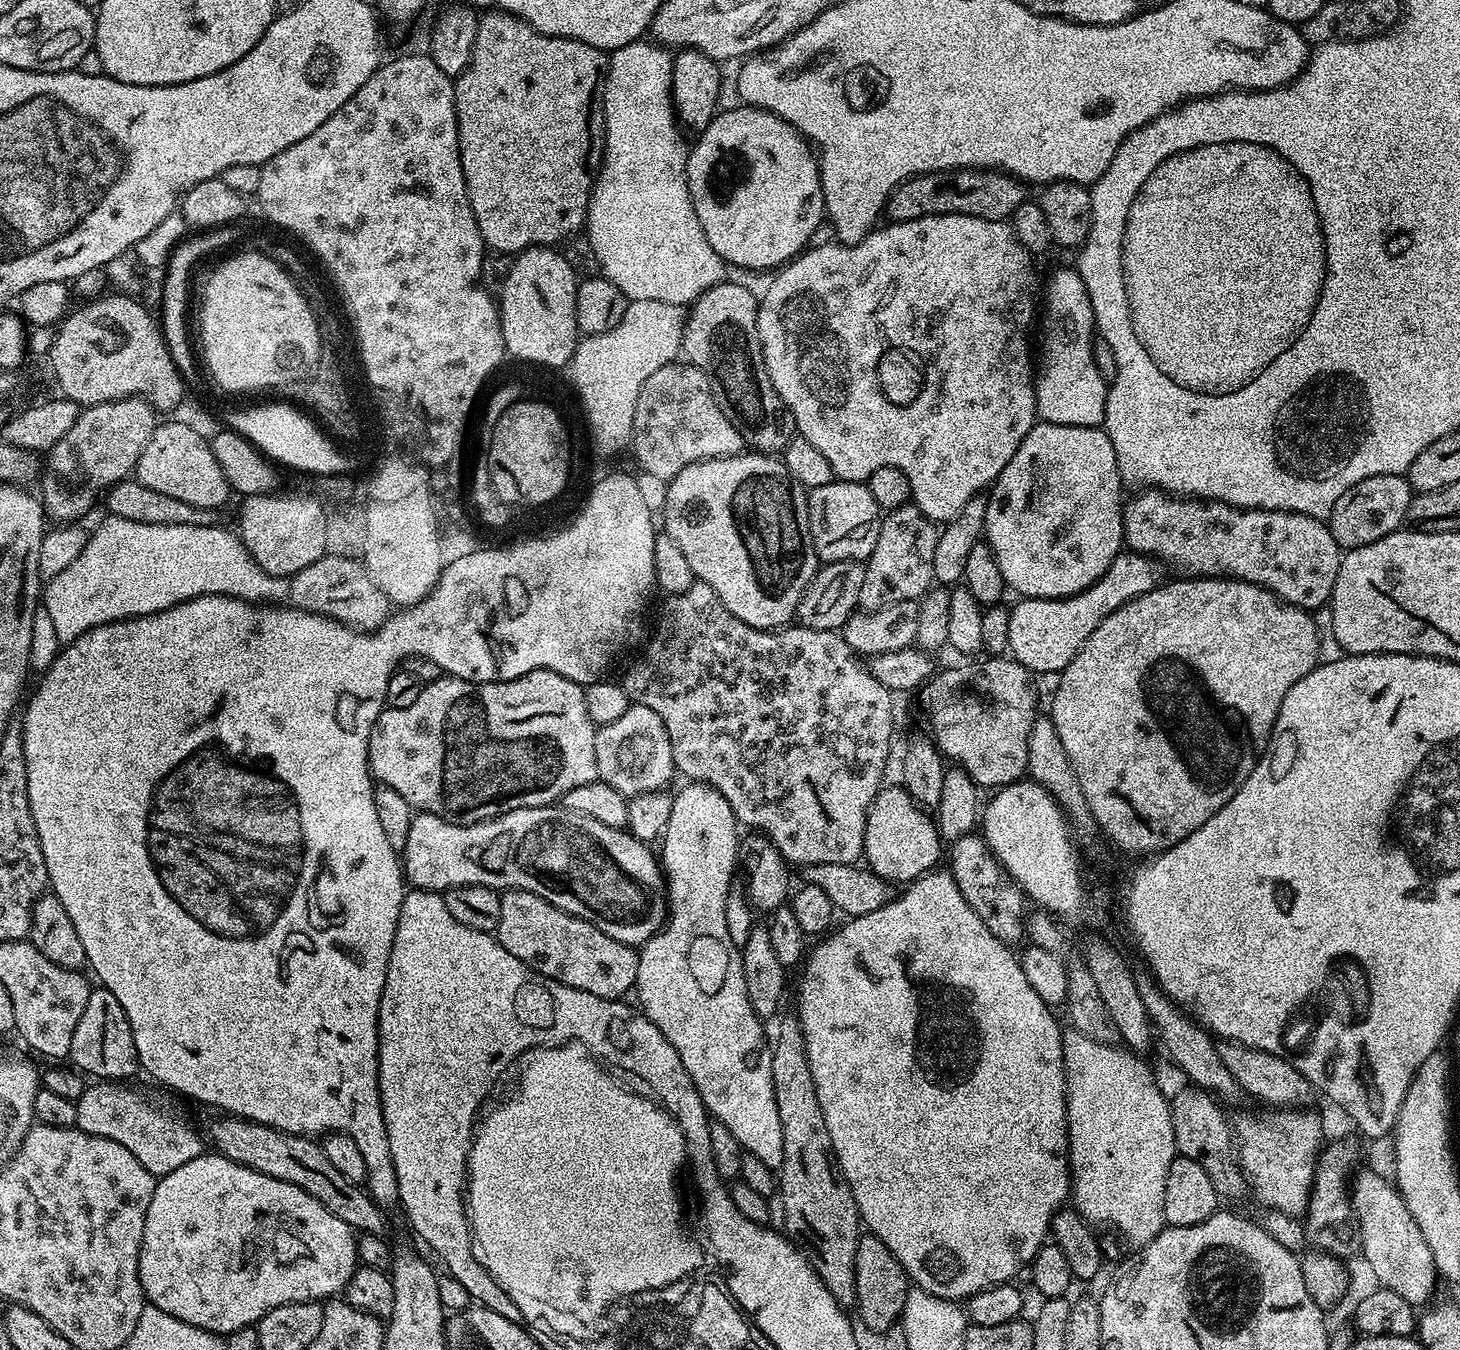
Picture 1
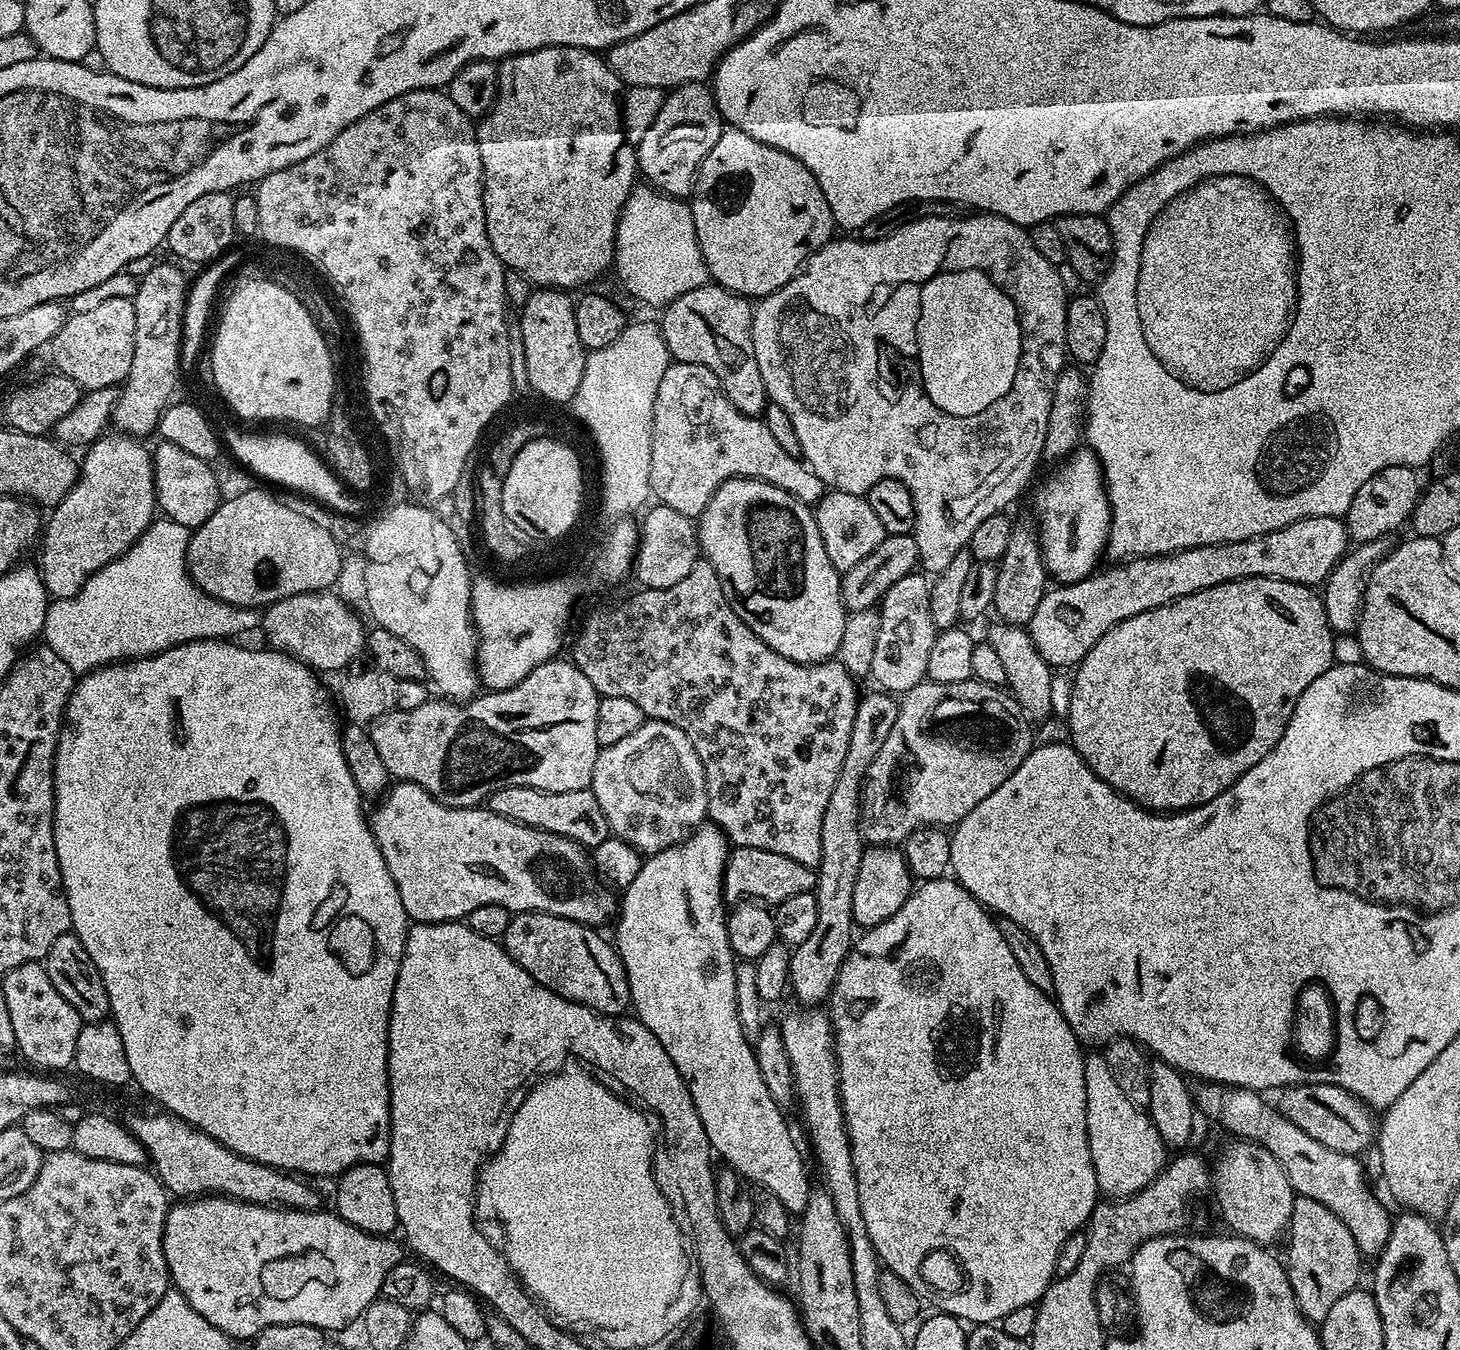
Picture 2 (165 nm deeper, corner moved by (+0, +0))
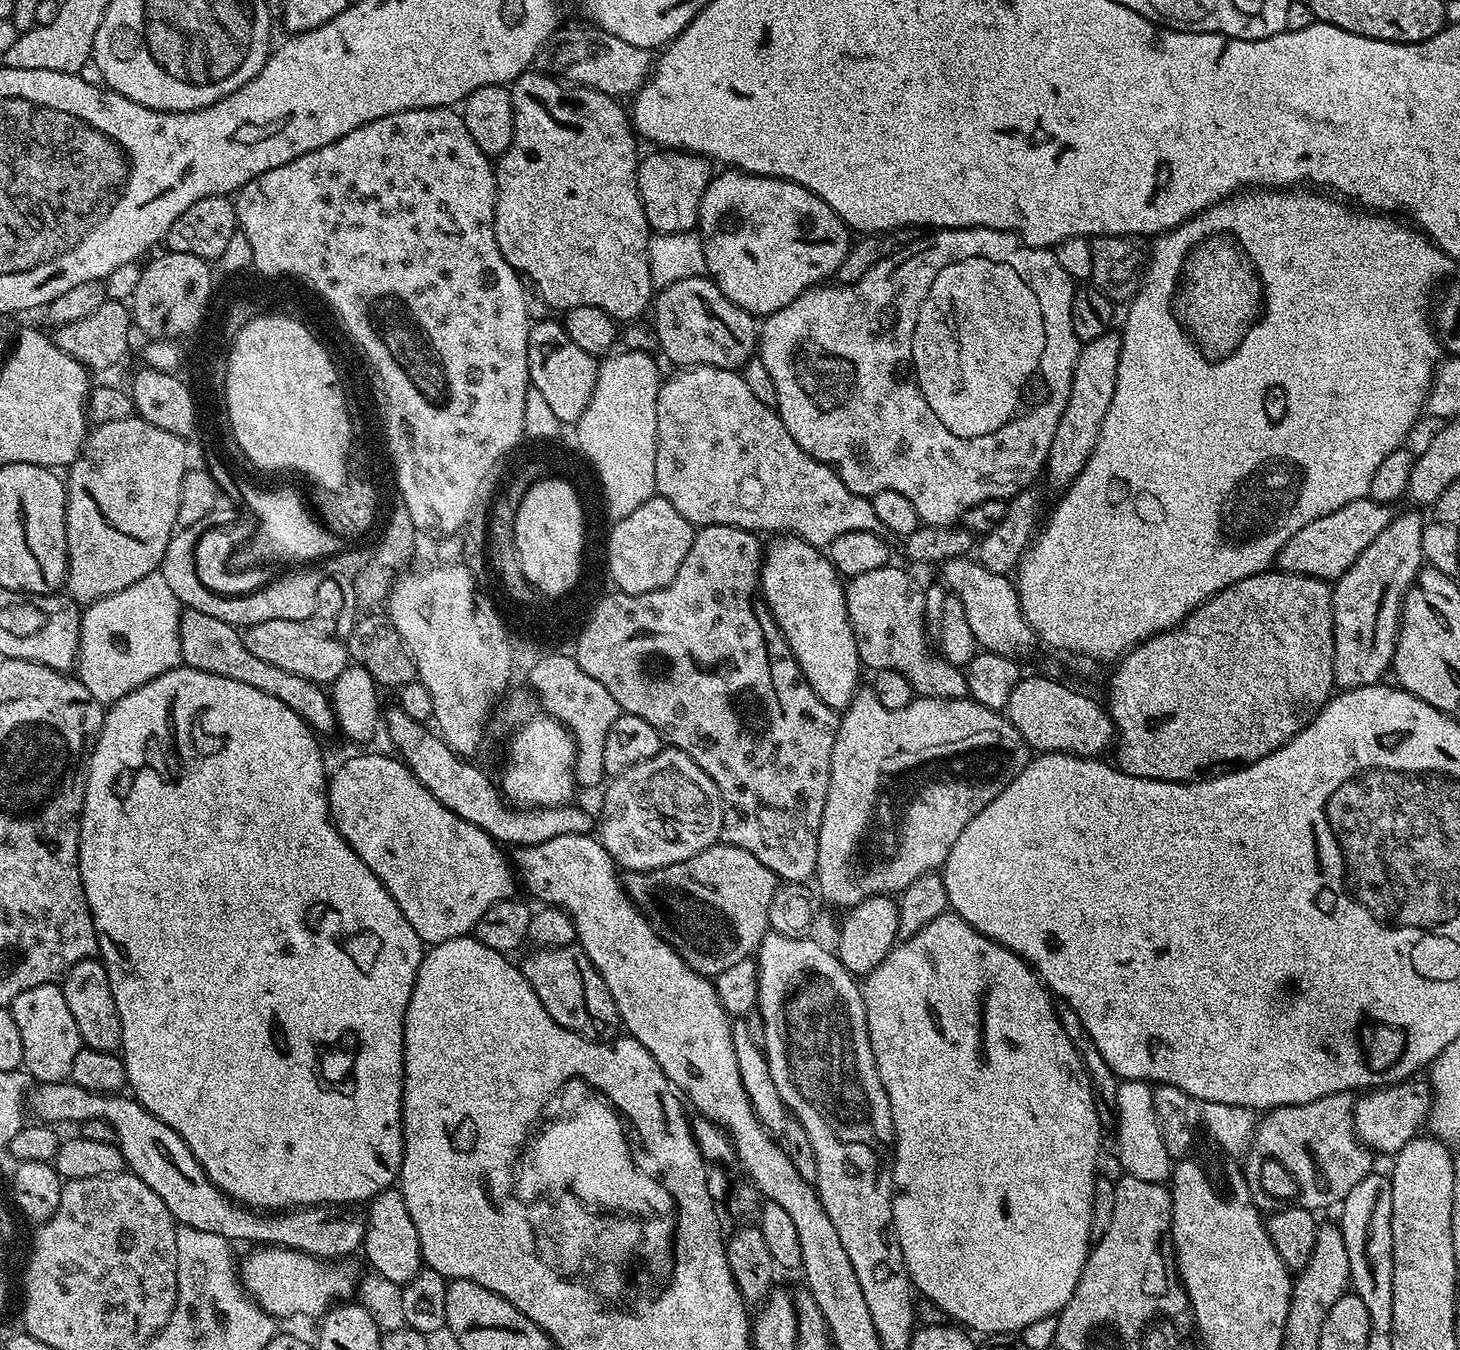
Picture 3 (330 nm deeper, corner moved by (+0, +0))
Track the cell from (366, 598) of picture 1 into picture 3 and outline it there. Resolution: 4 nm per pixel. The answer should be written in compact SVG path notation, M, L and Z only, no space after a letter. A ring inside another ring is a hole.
M270 618L270 622L251 624L249 628L243 629L242 635L246 650L250 650L250 654L255 657L262 658L262 662L270 662L270 666L278 666L281 670L290 670L290 674L298 674L321 686L331 685L350 664L343 639L315 633L303 620Z

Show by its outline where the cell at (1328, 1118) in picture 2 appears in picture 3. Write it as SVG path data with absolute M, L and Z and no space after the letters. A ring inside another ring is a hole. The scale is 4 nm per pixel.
M1409 1078L1398 1084L1389 1084L1379 1090L1368 1090L1355 1101L1353 1126L1361 1144L1373 1153L1395 1157L1412 1140L1417 1139L1420 1127L1424 1128L1433 1106L1433 1091L1429 1081Z

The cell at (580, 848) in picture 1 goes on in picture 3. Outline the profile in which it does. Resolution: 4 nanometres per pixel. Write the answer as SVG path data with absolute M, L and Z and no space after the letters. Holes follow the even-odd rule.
M364 752L361 756L352 756L349 760L342 761L333 772L331 769L326 780L326 791L328 794L328 819L340 831L342 838L354 850L354 854L358 854L358 858L362 858L362 862L366 862L366 866L370 866L370 870L374 870L374 874L382 882L382 886L386 886L390 898L394 898L394 902L398 902L398 910L402 910L406 922L410 922L410 926L414 926L414 934L418 934L418 938L423 940L425 945L441 944L459 936L469 935L475 929L478 918L482 918L482 914L486 914L486 910L490 910L490 906L494 906L494 902L511 900L517 895L518 880L514 875L514 868L509 857L508 860L504 857L505 849L493 840L490 834L486 834L478 826L466 822L446 806L442 806L442 802L438 802L438 798L434 798L434 794L430 794L430 790L426 790L426 786L422 786L422 782L418 782L418 778L414 778L414 774L405 766L403 760L395 755L383 756L380 752Z

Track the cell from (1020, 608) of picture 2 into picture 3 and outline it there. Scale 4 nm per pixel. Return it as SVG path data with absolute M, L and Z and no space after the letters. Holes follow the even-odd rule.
M1109 330L1102 334L1102 338L1089 340L1081 347L1072 371L1070 398L1066 398L1066 410L1062 410L1062 418L1058 418L1058 430L1054 430L1054 440L1050 442L1048 451L1046 476L1048 472L1050 487L1067 490L1092 456L1106 422L1106 410L1114 404L1114 386L1121 354L1120 332L1116 330Z

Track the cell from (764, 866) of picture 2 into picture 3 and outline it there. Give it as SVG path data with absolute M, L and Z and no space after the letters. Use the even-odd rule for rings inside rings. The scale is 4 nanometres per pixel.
M717 842L712 844L706 850L702 850L698 854L694 854L690 858L686 858L682 862L674 862L670 866L662 866L655 868L649 872L628 872L622 880L624 890L628 894L629 900L643 912L646 919L652 923L656 933L675 950L678 955L693 968L699 976L707 976L715 978L718 974L722 974L722 970L734 966L737 962L749 959L759 949L760 944L768 935L770 929L768 919L770 918L770 898L774 898L778 887L778 877L774 874L774 870L770 870L770 866L762 866L762 862L758 862L758 858L754 858L754 854L750 854L750 850L742 850L733 844L725 844Z

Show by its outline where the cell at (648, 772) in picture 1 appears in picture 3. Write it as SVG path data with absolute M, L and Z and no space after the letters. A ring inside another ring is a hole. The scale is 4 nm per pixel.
M671 746L661 747L654 758L646 758L630 766L619 776L611 777L603 789L604 801L598 812L598 839L606 851L611 854L621 869L628 872L649 872L674 862L682 862L720 840L720 831L724 821L724 803L718 786L682 750Z

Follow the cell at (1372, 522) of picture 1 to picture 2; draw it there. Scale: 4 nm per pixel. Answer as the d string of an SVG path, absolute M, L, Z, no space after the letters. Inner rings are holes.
M1390 466L1381 468L1378 474L1370 478L1354 494L1354 498L1348 502L1342 519L1348 528L1349 541L1356 544L1365 544L1371 540L1382 540L1391 537L1391 532L1396 532L1400 527L1407 525L1412 518L1412 512L1416 509L1416 503L1420 500L1422 483L1418 477L1417 469L1406 466Z

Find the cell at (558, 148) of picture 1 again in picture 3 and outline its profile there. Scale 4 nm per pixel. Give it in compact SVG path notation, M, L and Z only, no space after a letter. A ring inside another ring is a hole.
M529 70L523 72L511 85L510 91L512 93L512 108L516 111L514 114L514 138L512 139L512 145L504 151L503 156L499 157L495 161L494 171L496 174L496 217L494 218L494 234L498 238L498 250L502 250L502 254L506 258L506 262L510 262L510 266L515 268L520 273L521 277L533 280L535 291L540 293L540 297L547 302L549 309L567 310L574 306L598 306L604 308L606 314L610 314L612 319L617 322L631 322L639 321L644 316L643 312L649 311L650 305L654 300L654 285L652 282L652 275L650 274L650 262L648 261L648 246L650 243L650 229L648 226L648 213L644 211L644 200L640 197L640 187L638 186L638 178L636 177L636 171L640 168L640 161L642 159L641 153L636 153L636 143L638 143L638 137L633 129L632 121L630 119L630 112L627 107L624 108L619 99L615 96L607 96L602 94L598 90L589 88L587 86L573 86L563 79L557 78L543 70Z

